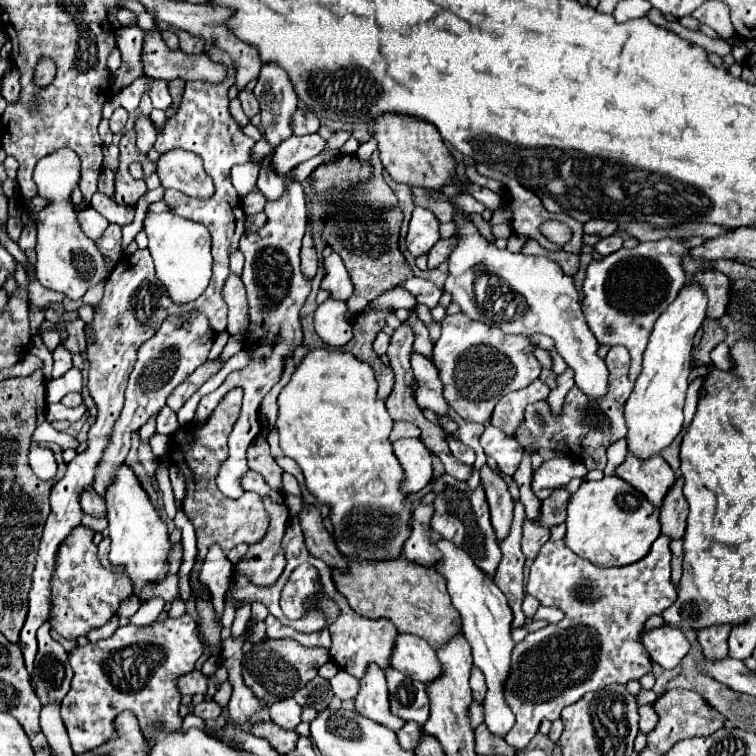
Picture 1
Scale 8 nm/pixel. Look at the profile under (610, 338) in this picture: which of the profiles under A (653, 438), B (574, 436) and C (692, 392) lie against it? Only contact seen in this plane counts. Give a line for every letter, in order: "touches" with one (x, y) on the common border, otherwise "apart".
A: touches (653, 327)
B: touches (629, 360)
C: apart

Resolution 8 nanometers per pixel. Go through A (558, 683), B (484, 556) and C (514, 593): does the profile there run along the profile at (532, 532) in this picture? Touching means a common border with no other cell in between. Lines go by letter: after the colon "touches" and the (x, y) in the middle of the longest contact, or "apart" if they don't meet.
A: touches (540, 549)
B: apart
C: touches (521, 539)

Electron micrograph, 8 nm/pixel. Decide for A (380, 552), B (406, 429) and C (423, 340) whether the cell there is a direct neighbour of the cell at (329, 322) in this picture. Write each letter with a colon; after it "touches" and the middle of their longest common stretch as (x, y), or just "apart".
A: touches (333, 348)
B: apart
C: apart

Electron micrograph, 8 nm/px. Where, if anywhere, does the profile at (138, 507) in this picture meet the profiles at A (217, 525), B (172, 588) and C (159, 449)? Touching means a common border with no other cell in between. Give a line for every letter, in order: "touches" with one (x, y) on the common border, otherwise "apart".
A: apart
B: touches (160, 582)
C: apart

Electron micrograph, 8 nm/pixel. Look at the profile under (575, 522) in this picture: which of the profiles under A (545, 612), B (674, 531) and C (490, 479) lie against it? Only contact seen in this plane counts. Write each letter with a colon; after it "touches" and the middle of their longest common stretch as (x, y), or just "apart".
A: apart
B: touches (659, 521)
C: apart

